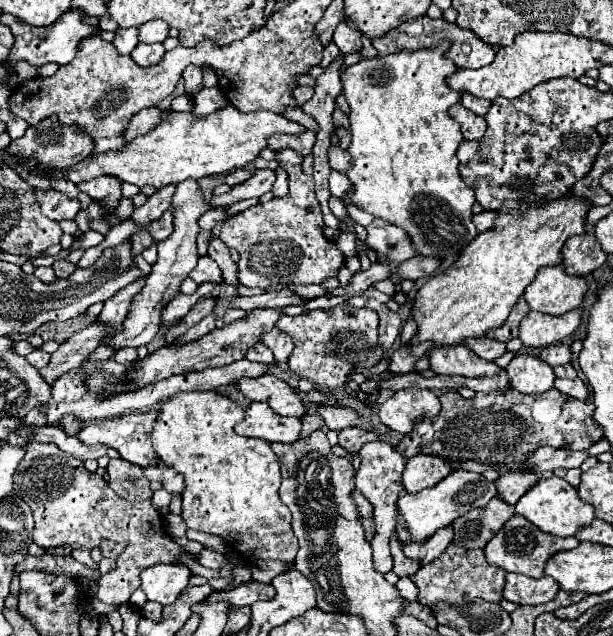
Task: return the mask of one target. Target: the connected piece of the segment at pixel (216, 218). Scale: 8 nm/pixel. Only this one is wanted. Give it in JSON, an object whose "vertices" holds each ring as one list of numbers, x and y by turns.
{"vertices":[[221,208,217,210,207,210,201,218,199,218,199,230,213,230,217,226,217,222,225,220,225,212]]}

